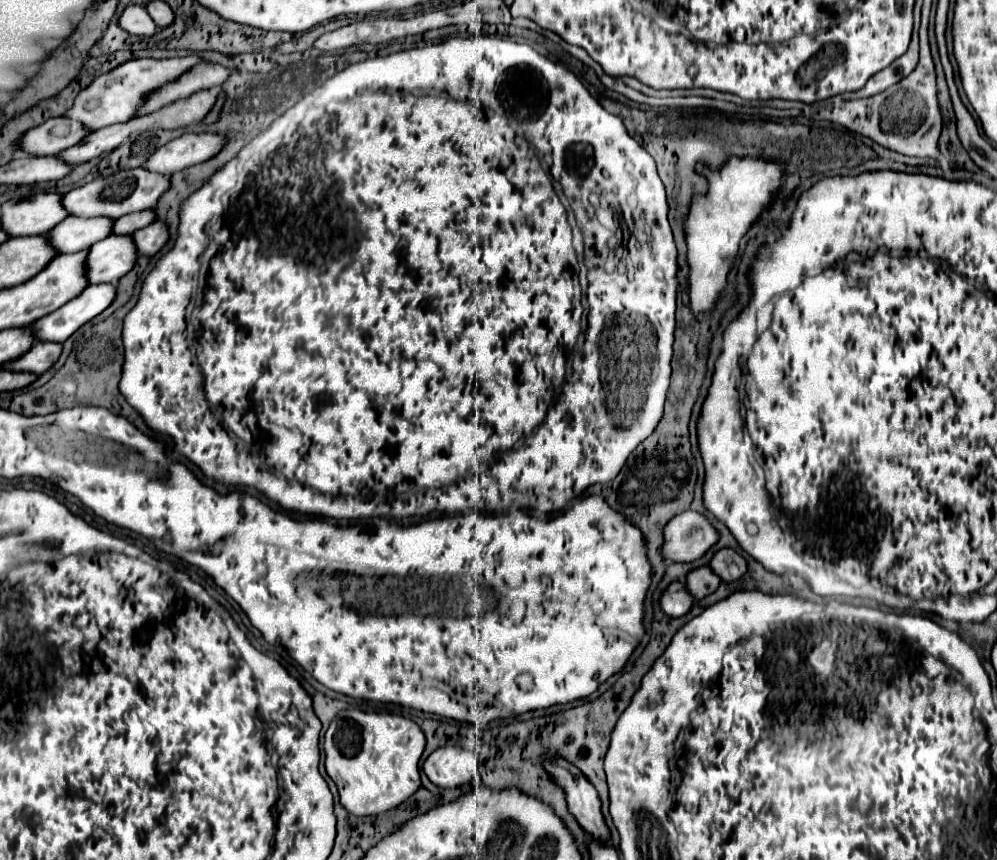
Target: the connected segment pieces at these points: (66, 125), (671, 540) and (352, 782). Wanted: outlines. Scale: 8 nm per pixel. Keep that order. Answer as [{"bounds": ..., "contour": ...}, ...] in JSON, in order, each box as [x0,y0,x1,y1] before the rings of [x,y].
[{"bounds":[16,117,88,157],"contour":[[[56,117],[48,119],[40,127],[28,129],[24,135],[20,135],[20,143],[16,145],[26,155],[48,157],[48,155],[58,155],[62,149],[76,145],[78,141],[84,139],[84,135],[88,135],[88,129],[82,127],[80,123]]]},{"bounds":[662,511,718,561],"contour":[[[684,511],[670,519],[664,527],[664,545],[662,557],[666,561],[696,561],[700,559],[708,547],[718,541],[716,529],[708,523],[708,519],[694,511]]]},{"bounds":[326,711,426,815],"contour":[[[338,711],[326,731],[326,773],[334,779],[340,803],[352,815],[376,815],[398,807],[420,787],[418,761],[426,747],[424,731],[396,713]]]}]

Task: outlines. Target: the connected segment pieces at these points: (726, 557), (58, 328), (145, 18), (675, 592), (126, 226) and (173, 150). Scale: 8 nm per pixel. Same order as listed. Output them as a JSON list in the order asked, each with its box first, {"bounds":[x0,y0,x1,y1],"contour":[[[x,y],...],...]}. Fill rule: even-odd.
[{"bounds":[708,549,746,583],"contour":[[[720,549],[714,553],[710,559],[708,567],[712,569],[714,575],[718,575],[722,581],[730,583],[740,579],[740,575],[746,571],[746,561],[732,549]]]},{"bounds":[32,285,114,343],"contour":[[[88,285],[76,299],[32,323],[32,333],[40,343],[64,343],[78,327],[94,319],[114,301],[112,285]]]},{"bounds":[118,5,158,35],"contour":[[[126,5],[118,17],[118,27],[132,35],[154,35],[158,31],[156,23],[150,19],[146,9],[142,5]]]},{"bounds":[660,581,694,617],"contour":[[[674,581],[666,587],[666,591],[660,595],[660,607],[668,617],[680,617],[686,615],[692,607],[694,599],[684,589],[682,581]]]},{"bounds":[112,211,154,235],"contour":[[[142,211],[142,213],[130,213],[130,215],[124,215],[120,219],[114,221],[112,225],[112,235],[132,235],[132,231],[138,231],[146,225],[150,225],[154,219],[152,219],[152,211]]]},{"bounds":[144,133,224,175],"contour":[[[186,133],[150,155],[150,159],[144,163],[144,169],[160,175],[172,175],[184,167],[192,167],[204,159],[210,159],[216,155],[216,151],[220,151],[220,143],[224,143],[224,137],[220,135]]]}]

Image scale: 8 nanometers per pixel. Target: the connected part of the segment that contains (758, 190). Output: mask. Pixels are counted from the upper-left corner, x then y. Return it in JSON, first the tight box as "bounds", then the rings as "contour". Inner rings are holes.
{"bounds":[684,157,782,315],"contour":[[[730,157],[730,161],[722,167],[722,171],[704,171],[704,167],[700,167],[700,173],[708,175],[710,191],[708,191],[708,195],[694,195],[690,213],[688,213],[688,221],[684,225],[686,243],[688,243],[688,263],[690,263],[690,303],[692,303],[694,315],[704,315],[716,303],[716,299],[726,283],[728,269],[732,267],[732,259],[738,253],[738,243],[744,237],[744,233],[750,229],[750,225],[756,221],[760,209],[766,203],[770,203],[774,193],[778,191],[782,169],[774,161],[762,161],[756,157],[754,159],[752,157],[744,157],[744,159]]]}

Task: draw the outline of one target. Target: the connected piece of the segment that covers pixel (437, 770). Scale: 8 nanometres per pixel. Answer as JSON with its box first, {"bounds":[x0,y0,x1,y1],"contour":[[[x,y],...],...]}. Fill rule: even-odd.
{"bounds":[424,747,478,789],"contour":[[[440,747],[424,761],[424,773],[428,779],[442,787],[452,789],[472,781],[472,773],[478,767],[478,759],[464,747]]]}

